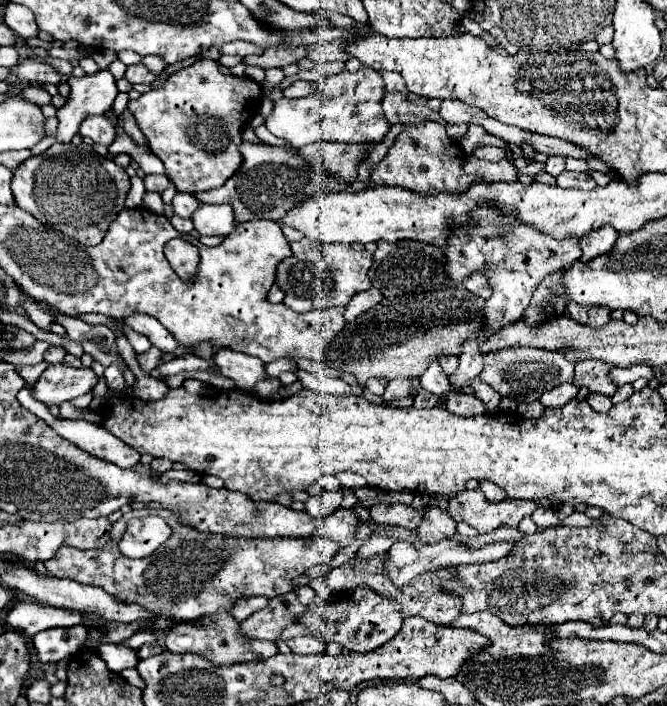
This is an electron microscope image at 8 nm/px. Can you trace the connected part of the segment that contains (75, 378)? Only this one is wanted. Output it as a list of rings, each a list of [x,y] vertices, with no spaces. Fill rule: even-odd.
[[[49,365],[41,377],[31,387],[31,393],[37,401],[45,405],[61,405],[65,401],[71,401],[79,395],[89,393],[97,383],[97,375],[83,367],[73,369],[67,365]]]

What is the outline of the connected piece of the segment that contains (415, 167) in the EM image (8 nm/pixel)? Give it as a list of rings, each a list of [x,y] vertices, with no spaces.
[[[425,123],[423,127],[403,127],[395,143],[389,147],[385,159],[373,167],[371,179],[381,185],[399,185],[417,193],[455,193],[467,187],[465,175],[461,171],[463,161],[465,155],[459,143],[447,137],[443,125]]]

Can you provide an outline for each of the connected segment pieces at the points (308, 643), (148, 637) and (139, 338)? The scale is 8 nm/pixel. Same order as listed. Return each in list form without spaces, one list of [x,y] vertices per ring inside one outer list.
[[[305,635],[305,637],[295,637],[287,639],[287,645],[293,653],[325,653],[327,643],[321,641],[315,635]]]
[[[141,631],[122,641],[121,644],[126,645],[131,649],[138,650],[144,644],[155,642],[156,638],[153,633],[150,631]]]
[[[121,325],[123,329],[125,329],[125,337],[127,337],[127,341],[131,343],[131,347],[137,351],[137,353],[145,353],[145,351],[149,351],[153,345],[149,343],[149,339],[145,339],[145,335],[139,335],[139,333],[135,333],[135,331],[131,331],[129,327],[125,327],[125,325]]]

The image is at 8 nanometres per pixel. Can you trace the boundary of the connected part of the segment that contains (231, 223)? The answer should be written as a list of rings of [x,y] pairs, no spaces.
[[[201,205],[191,219],[201,235],[227,237],[237,227],[233,207],[229,205]]]

